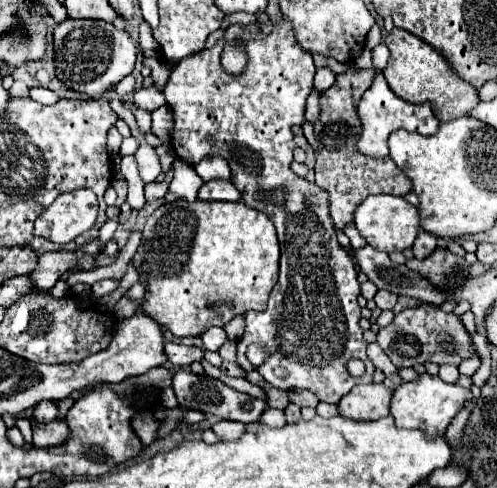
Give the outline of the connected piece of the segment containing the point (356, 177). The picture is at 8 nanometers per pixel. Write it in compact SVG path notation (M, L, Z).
M372 66L338 74L336 84L320 96L320 116L314 122L314 136L318 144L314 172L316 184L330 194L330 214L338 230L344 230L348 224L354 222L354 210L358 208L358 202L366 200L370 194L406 196L412 190L410 178L402 170L398 170L398 166L390 158L374 160L370 156L364 156L356 148L362 132L356 106L360 96L372 86L376 72L378 70Z

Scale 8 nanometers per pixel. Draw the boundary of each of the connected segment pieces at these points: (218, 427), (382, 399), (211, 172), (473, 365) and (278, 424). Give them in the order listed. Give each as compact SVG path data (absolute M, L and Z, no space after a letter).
M220 420L218 424L212 426L212 430L220 440L234 440L234 438L240 438L244 434L246 426L238 424L238 422L230 422L230 420Z
M358 384L338 404L338 412L352 420L374 420L390 414L394 390L386 384Z
M210 156L202 160L202 180L214 180L214 178L224 178L230 180L230 168L226 164L226 160L218 158L218 156Z
M471 357L466 360L464 360L459 365L459 372L460 374L463 374L465 376L470 376L475 373L475 371L479 368L481 365L481 360L479 357Z
M268 408L268 410L262 414L260 422L268 424L268 426L272 426L272 428L282 428L282 426L286 424L286 416L284 416L284 412L282 412L282 410Z

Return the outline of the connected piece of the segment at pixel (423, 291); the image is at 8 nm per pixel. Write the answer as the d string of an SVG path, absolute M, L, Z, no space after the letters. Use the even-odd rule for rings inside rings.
M364 246L354 252L354 258L368 280L372 280L380 290L420 298L422 302L436 306L446 300L446 294L438 294L438 290L434 290L434 286L430 286L430 282L426 282L420 274L414 274L406 266L392 264L386 252Z

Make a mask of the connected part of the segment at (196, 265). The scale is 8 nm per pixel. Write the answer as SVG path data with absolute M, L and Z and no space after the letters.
M174 200L154 210L142 232L142 244L132 258L138 270L142 264L142 282L146 284L142 308L146 316L168 328L174 336L200 336L210 326L226 326L238 314L264 310L268 294L278 282L278 260L280 244L276 230L264 212L248 208L244 202L202 200Z

